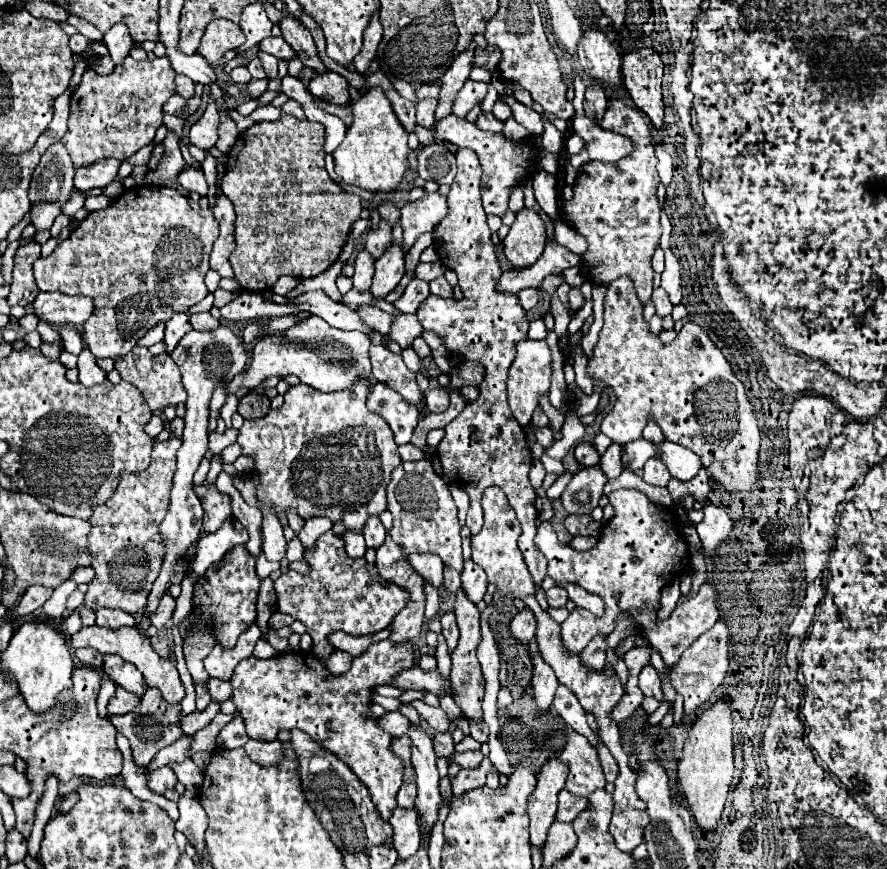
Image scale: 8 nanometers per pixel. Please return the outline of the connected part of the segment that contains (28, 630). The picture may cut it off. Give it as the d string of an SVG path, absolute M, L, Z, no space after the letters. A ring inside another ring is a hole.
M26 622L14 632L8 648L2 652L2 668L6 680L14 680L18 684L28 708L42 714L58 704L58 696L64 688L70 688L74 662L64 634L60 634L54 624Z

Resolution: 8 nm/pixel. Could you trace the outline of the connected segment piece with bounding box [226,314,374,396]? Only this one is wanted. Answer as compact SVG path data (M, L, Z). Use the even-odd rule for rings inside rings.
M312 314L282 332L260 336L252 350L248 368L228 382L226 396L236 394L238 388L252 390L268 376L286 376L286 374L296 374L302 380L302 384L308 384L322 392L350 388L356 378L368 378L374 384L368 348L370 338L364 332L334 328L320 316Z

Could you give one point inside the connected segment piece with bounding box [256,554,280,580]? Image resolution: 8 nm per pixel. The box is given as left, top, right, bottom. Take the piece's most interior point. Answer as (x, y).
(263, 567)

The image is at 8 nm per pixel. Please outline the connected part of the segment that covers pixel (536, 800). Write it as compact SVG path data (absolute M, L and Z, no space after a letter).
M552 756L538 774L536 790L528 796L528 818L530 818L530 844L538 850L542 850L546 832L556 816L556 804L558 804L558 792L564 788L566 780L566 764L558 762L556 756Z

